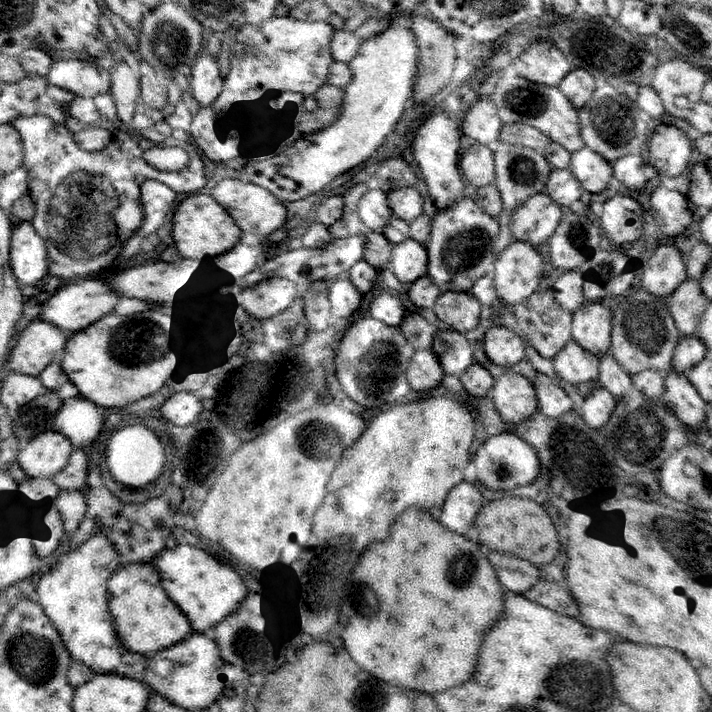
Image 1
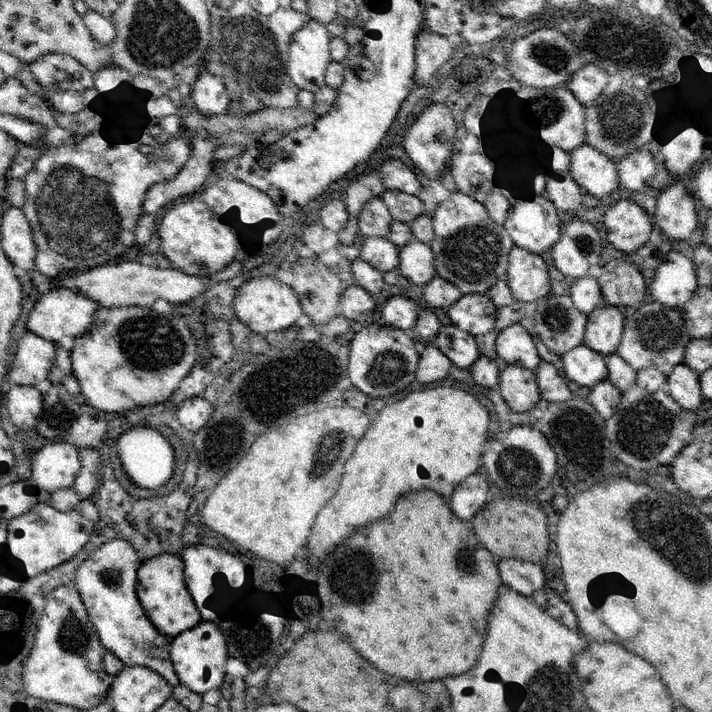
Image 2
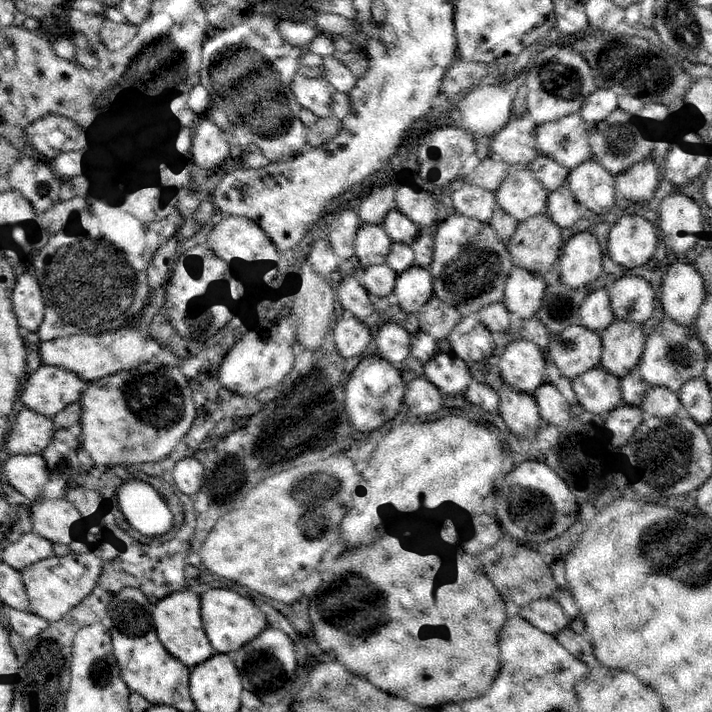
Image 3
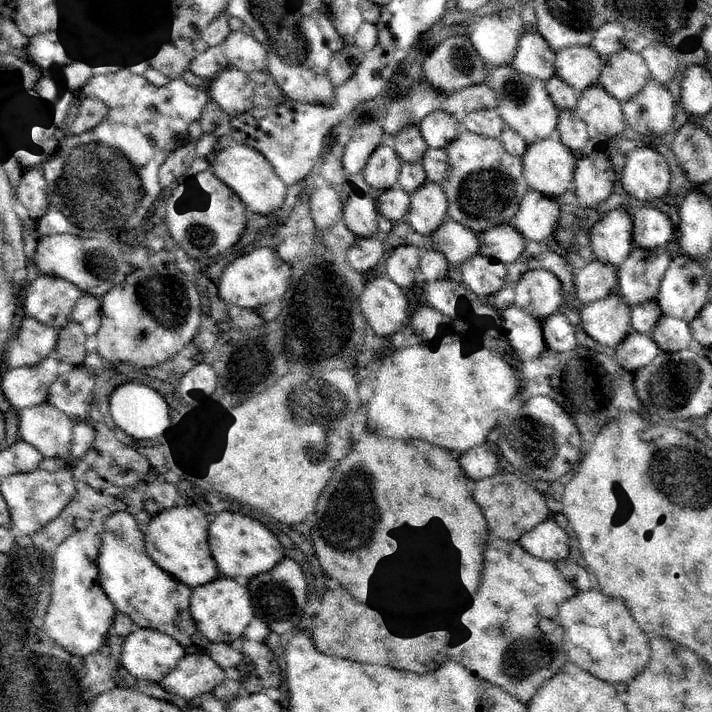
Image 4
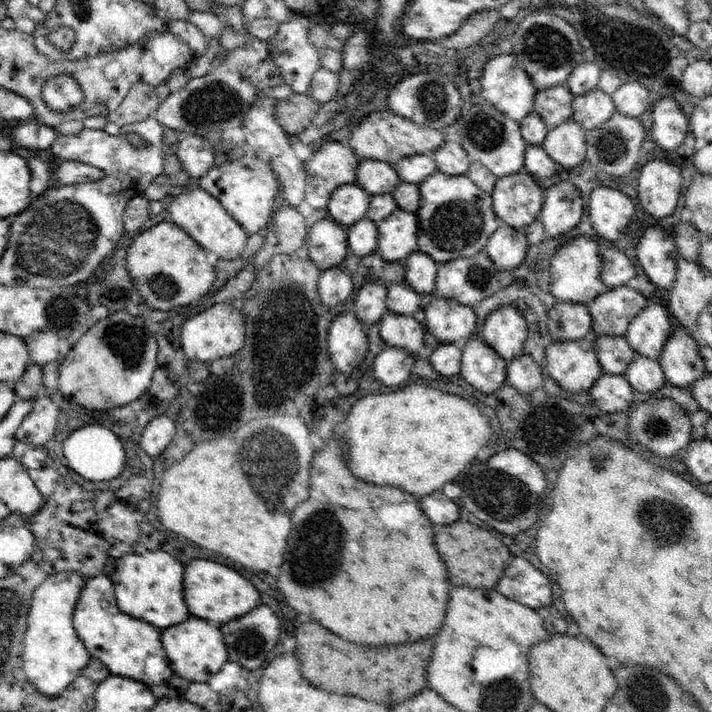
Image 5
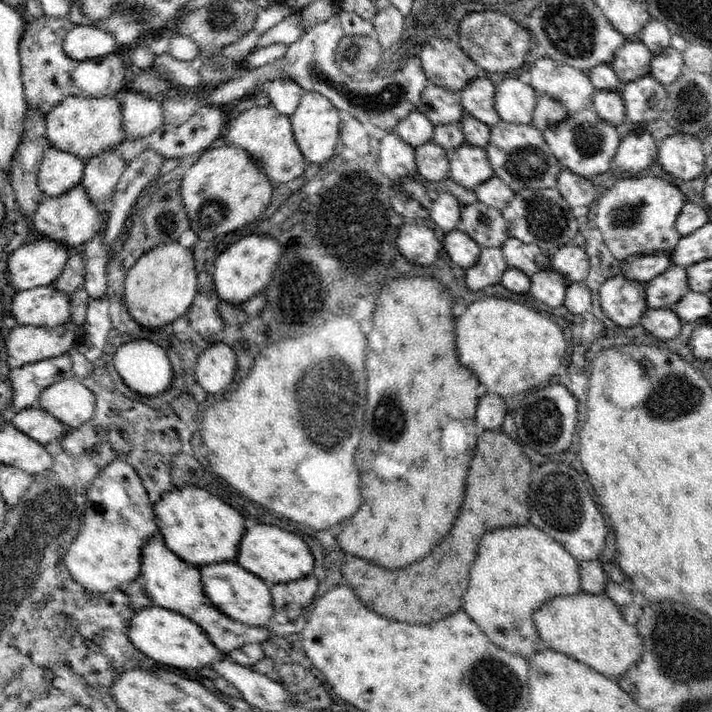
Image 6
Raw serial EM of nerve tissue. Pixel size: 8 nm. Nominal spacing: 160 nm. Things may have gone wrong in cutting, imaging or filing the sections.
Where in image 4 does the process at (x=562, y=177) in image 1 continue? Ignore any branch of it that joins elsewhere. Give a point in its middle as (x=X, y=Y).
(x=573, y=129)

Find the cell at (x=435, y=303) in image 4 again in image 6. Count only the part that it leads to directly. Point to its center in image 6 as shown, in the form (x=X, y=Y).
(x=462, y=249)

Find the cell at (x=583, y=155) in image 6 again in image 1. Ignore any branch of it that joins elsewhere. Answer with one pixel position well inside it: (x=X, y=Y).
(x=535, y=221)

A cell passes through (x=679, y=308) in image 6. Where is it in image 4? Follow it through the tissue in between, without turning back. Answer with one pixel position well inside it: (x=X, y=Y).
(x=671, y=334)

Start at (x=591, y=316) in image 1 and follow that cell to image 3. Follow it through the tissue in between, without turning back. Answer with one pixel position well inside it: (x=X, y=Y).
(x=623, y=343)

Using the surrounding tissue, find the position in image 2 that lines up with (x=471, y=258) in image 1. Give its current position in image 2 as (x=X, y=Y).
(x=476, y=269)

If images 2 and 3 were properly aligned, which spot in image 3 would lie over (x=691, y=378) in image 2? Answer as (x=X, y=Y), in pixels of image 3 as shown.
(x=704, y=408)

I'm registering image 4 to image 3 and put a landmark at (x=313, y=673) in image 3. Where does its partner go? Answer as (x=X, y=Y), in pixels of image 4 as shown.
(x=319, y=601)

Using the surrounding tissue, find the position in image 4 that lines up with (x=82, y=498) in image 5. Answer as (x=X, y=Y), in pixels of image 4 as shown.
(x=121, y=448)

